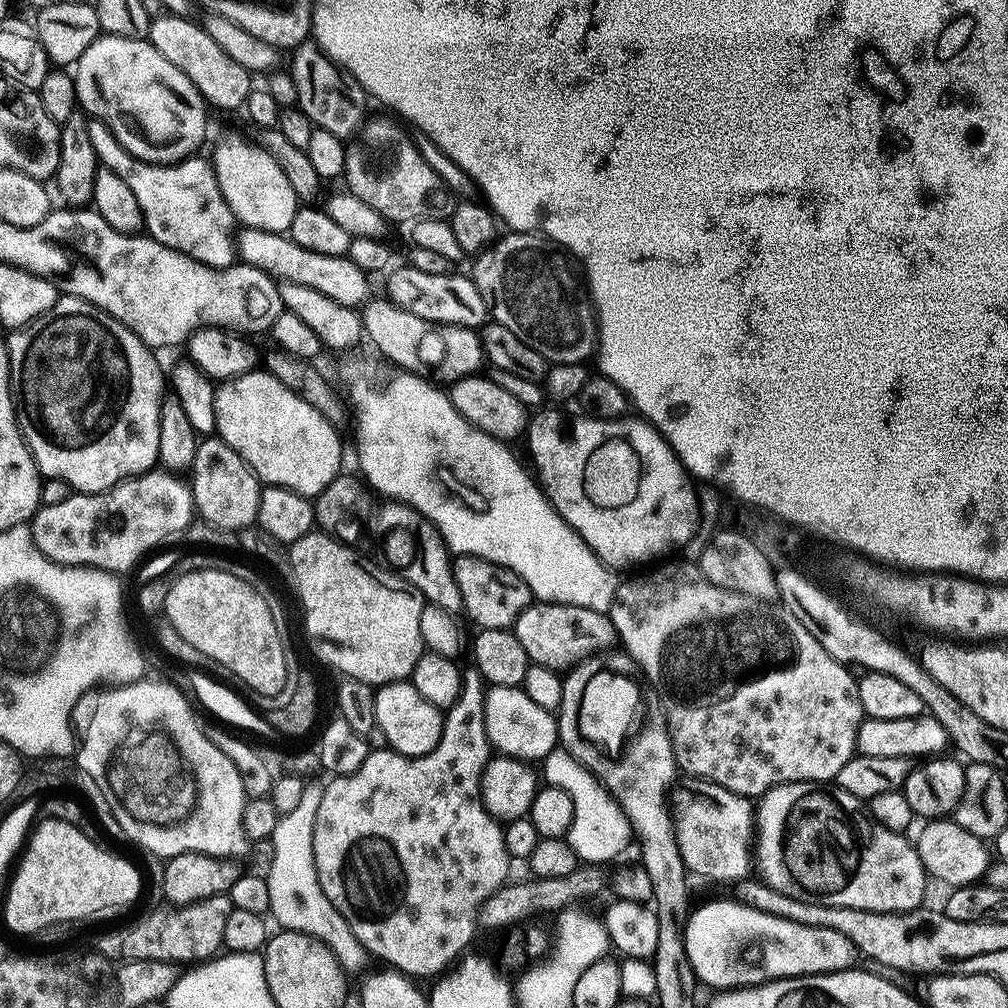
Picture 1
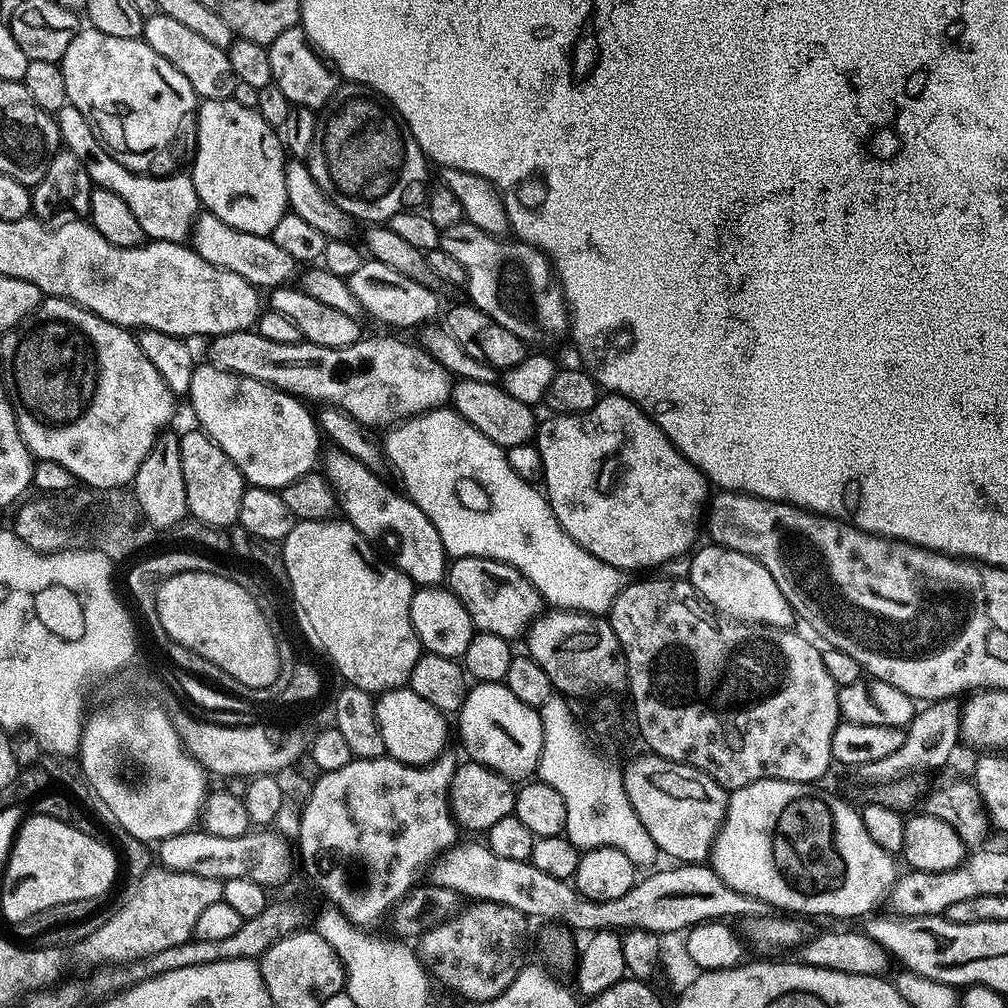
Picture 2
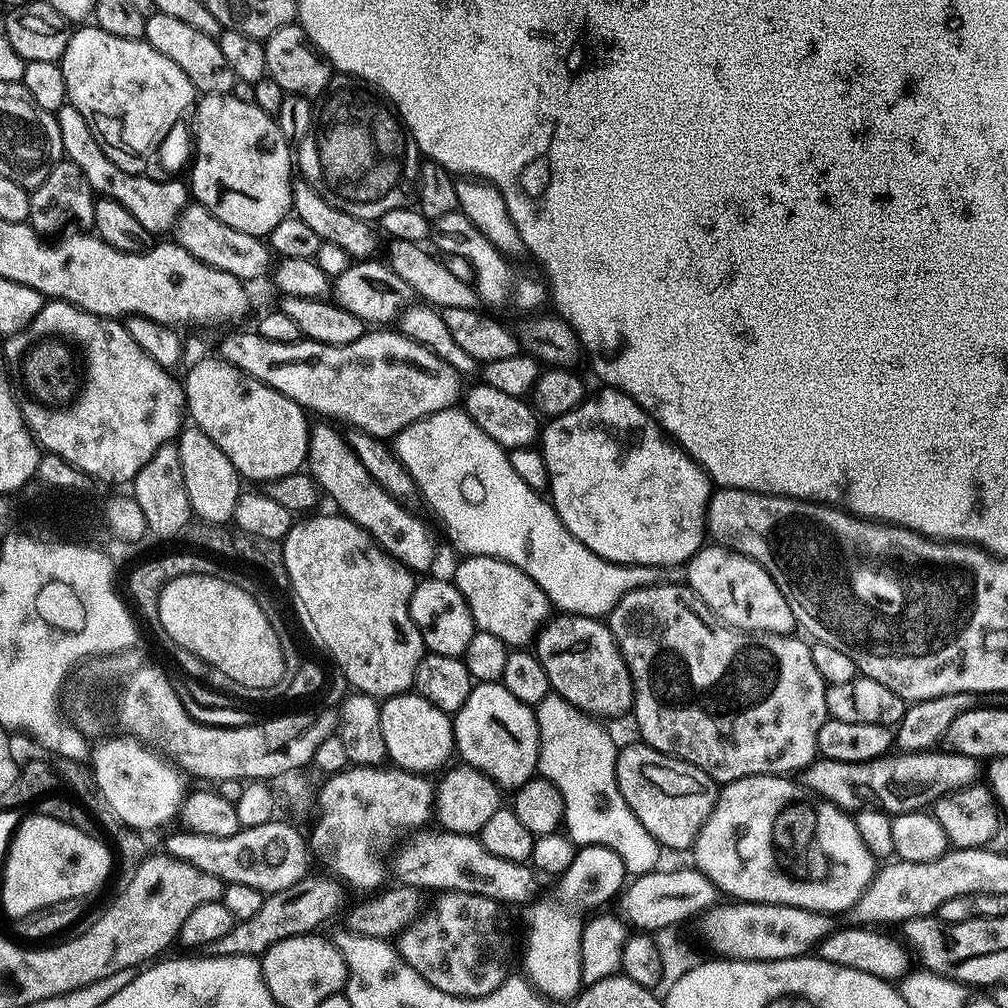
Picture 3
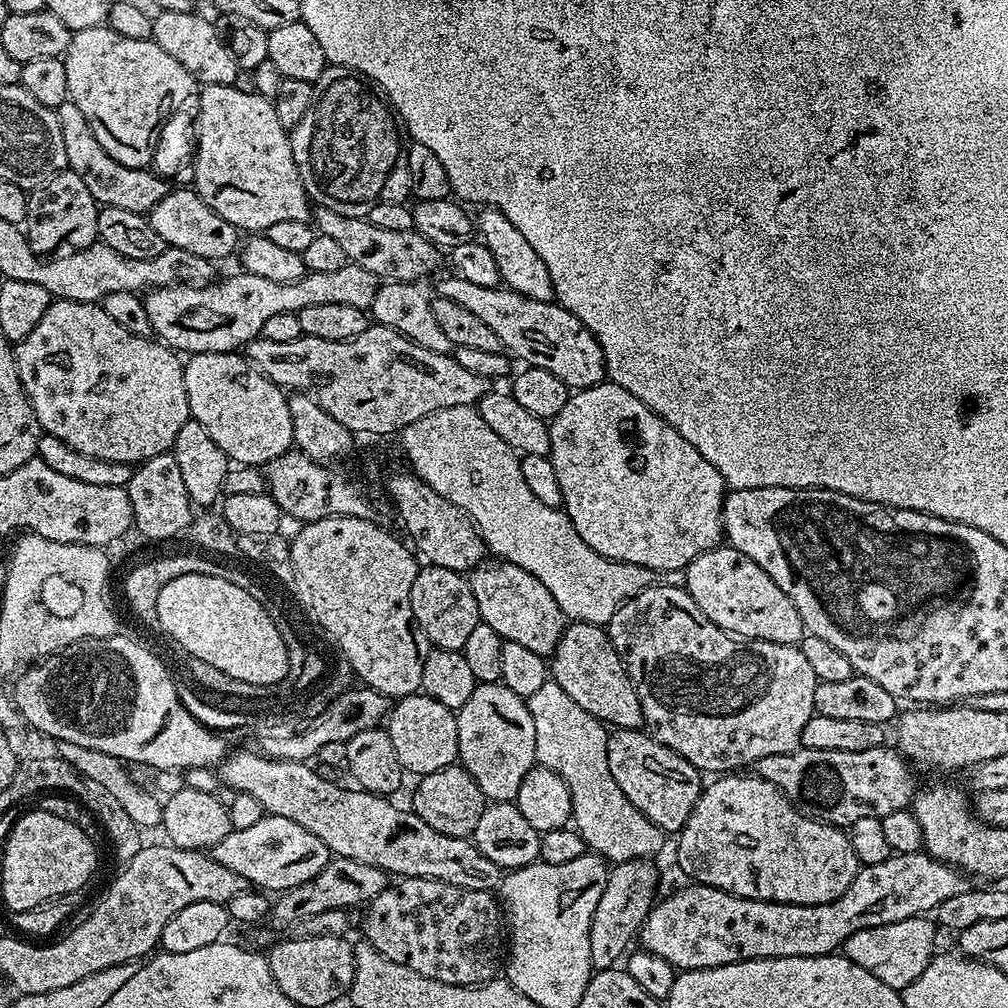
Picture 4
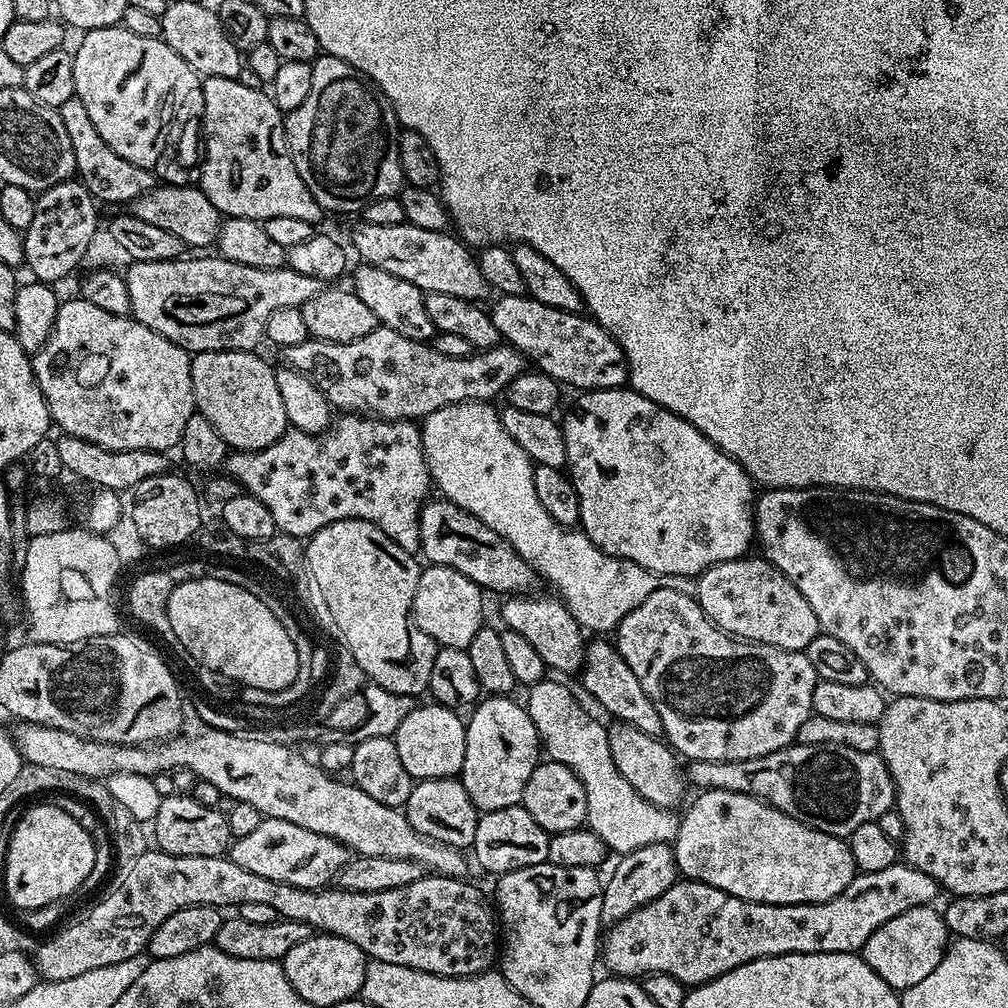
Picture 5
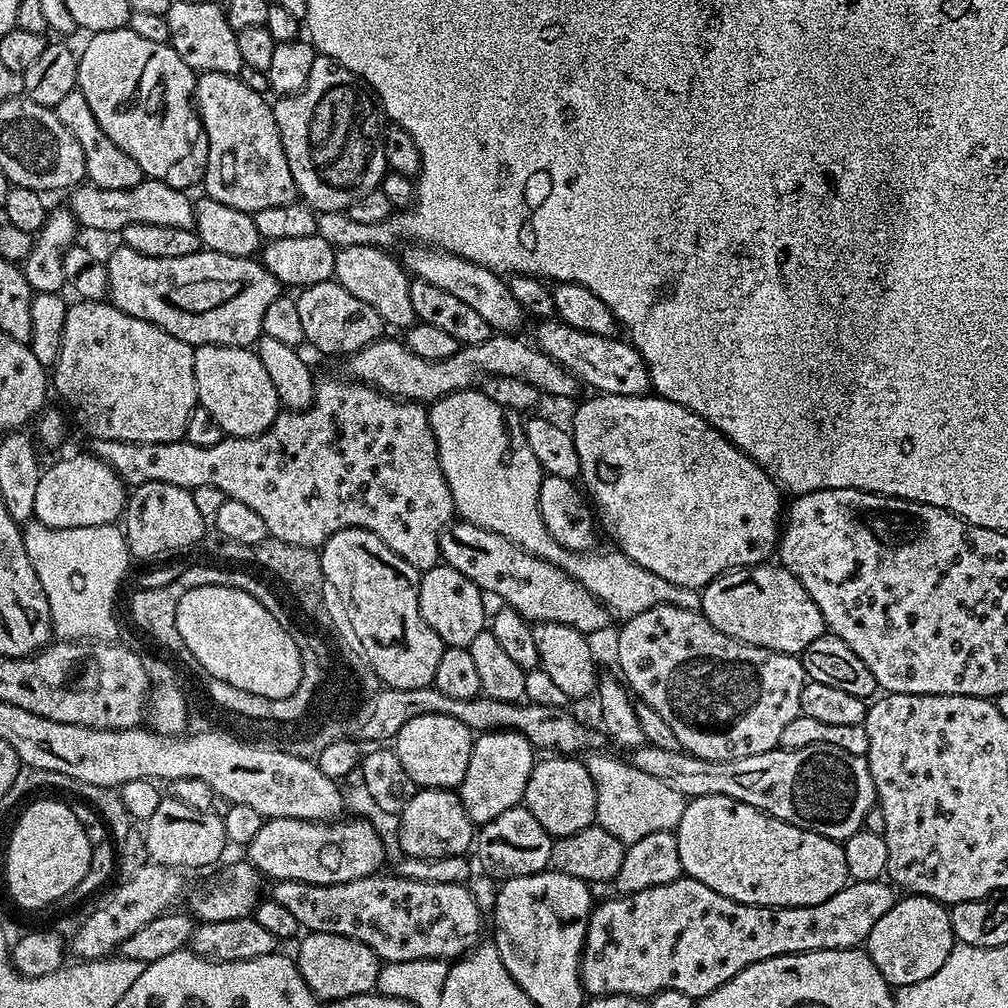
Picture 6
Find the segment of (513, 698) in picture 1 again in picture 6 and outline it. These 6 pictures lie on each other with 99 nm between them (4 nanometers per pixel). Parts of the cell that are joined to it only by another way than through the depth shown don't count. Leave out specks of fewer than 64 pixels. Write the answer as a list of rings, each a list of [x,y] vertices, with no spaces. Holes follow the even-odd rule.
[[[482,732],[473,739],[470,766],[466,766],[466,778],[462,778],[458,789],[462,806],[473,825],[490,822],[502,810],[515,808],[523,801],[533,763],[532,743],[520,732]]]

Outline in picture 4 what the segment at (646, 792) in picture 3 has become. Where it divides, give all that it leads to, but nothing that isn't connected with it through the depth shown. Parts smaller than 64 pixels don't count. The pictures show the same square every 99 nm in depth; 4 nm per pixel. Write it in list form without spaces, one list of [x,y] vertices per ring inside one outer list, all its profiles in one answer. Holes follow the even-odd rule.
[[[640,730],[637,736],[632,736],[632,740],[624,736],[624,740],[608,744],[610,774],[614,774],[614,782],[618,782],[622,794],[630,798],[632,805],[643,816],[650,818],[650,822],[654,822],[666,834],[676,834],[696,809],[702,791],[702,773],[686,758],[652,736],[644,740],[647,734],[647,731]]]

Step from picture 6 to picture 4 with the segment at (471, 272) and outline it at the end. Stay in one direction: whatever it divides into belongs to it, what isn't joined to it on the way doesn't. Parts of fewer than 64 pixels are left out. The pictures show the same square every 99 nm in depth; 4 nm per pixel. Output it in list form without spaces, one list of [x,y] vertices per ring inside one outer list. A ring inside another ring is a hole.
[[[322,207],[315,209],[314,224],[319,234],[326,235],[339,245],[348,262],[362,266],[362,270],[370,270],[370,274],[374,274],[377,281],[410,284],[422,281],[420,279],[430,275],[431,272],[441,271],[439,270],[441,249],[418,231],[382,230],[363,215],[338,213]]]

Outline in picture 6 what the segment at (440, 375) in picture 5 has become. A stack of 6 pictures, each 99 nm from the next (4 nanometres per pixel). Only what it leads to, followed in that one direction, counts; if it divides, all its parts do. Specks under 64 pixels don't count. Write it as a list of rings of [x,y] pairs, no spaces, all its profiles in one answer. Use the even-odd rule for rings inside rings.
[[[494,334],[486,342],[460,346],[452,357],[440,361],[428,361],[414,354],[400,340],[381,338],[367,344],[362,350],[351,353],[346,363],[353,377],[362,384],[387,392],[401,400],[431,402],[440,400],[452,392],[467,392],[478,378],[485,376],[505,376],[518,378],[532,388],[537,388],[545,397],[572,396],[578,387],[577,376],[568,372],[554,358],[550,358],[535,343],[519,340],[516,334]]]

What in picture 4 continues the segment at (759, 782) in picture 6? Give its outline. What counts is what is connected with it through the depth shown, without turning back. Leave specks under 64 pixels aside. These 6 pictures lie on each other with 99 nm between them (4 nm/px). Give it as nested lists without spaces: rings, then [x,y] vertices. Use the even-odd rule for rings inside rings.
[[[801,746],[794,752],[762,758],[755,764],[754,772],[767,784],[773,784],[776,791],[783,794],[803,815],[820,820],[823,824],[835,824],[844,830],[858,822],[858,818],[882,818],[886,814],[903,812],[917,795],[918,787],[916,788],[916,780],[912,777],[913,769],[909,761],[895,747],[888,747],[881,746],[874,750],[814,750]]]

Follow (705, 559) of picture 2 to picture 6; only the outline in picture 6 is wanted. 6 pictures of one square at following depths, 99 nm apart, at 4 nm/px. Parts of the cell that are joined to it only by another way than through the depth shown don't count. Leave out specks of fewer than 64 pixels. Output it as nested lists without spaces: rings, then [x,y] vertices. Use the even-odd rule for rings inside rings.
[[[765,562],[723,572],[700,592],[700,611],[719,632],[743,644],[775,652],[803,654],[810,642],[825,635],[822,610],[818,610],[814,598],[810,598],[796,575],[782,566],[771,568],[770,565]]]

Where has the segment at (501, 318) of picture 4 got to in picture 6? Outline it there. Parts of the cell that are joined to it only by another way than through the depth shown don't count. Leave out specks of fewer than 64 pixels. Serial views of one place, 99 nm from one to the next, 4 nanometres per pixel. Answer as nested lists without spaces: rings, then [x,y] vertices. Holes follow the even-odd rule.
[[[544,318],[536,328],[534,343],[546,355],[554,358],[568,372],[573,372],[577,379],[592,386],[592,390],[603,395],[643,396],[651,389],[651,380],[646,362],[637,348],[632,347],[627,339],[618,340],[613,336],[599,336],[572,329],[559,318]]]

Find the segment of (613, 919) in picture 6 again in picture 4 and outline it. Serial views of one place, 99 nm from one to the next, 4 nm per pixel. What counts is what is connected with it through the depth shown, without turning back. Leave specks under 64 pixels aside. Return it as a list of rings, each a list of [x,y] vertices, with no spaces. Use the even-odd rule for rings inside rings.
[[[921,850],[911,852],[910,854],[893,854],[886,862],[878,862],[877,864],[865,864],[857,872],[854,882],[848,883],[848,889],[841,896],[833,898],[829,904],[771,904],[769,900],[759,898],[749,898],[747,896],[736,896],[722,888],[712,888],[703,882],[689,883],[689,888],[680,888],[673,896],[668,897],[653,907],[648,917],[644,919],[644,924],[638,933],[638,940],[643,951],[650,954],[658,954],[658,958],[666,958],[666,962],[670,962],[673,968],[677,970],[687,970],[689,972],[697,972],[703,968],[717,968],[718,966],[726,966],[727,964],[737,964],[743,960],[766,960],[774,956],[831,956],[837,950],[843,949],[844,943],[853,936],[858,934],[860,930],[873,928],[874,926],[886,926],[890,922],[902,922],[906,918],[914,918],[915,916],[923,916],[932,914],[939,909],[942,902],[946,902],[946,898],[954,898],[954,894],[962,894],[970,886],[970,880],[965,873],[958,868],[953,868],[951,864],[943,864],[941,860],[936,860],[929,856],[927,851]]]

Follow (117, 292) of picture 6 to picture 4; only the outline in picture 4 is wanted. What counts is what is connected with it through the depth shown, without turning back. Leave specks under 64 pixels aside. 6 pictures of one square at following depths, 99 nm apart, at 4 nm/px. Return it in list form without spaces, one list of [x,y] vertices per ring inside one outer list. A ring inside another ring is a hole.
[[[351,262],[333,271],[305,271],[304,276],[294,282],[274,282],[245,270],[240,274],[203,286],[172,284],[168,288],[151,289],[143,301],[146,314],[150,314],[153,333],[180,354],[235,352],[257,339],[273,314],[298,314],[306,310],[306,306],[331,304],[368,310],[375,300],[378,287],[376,276],[370,274],[370,270],[362,270],[362,266]]]

